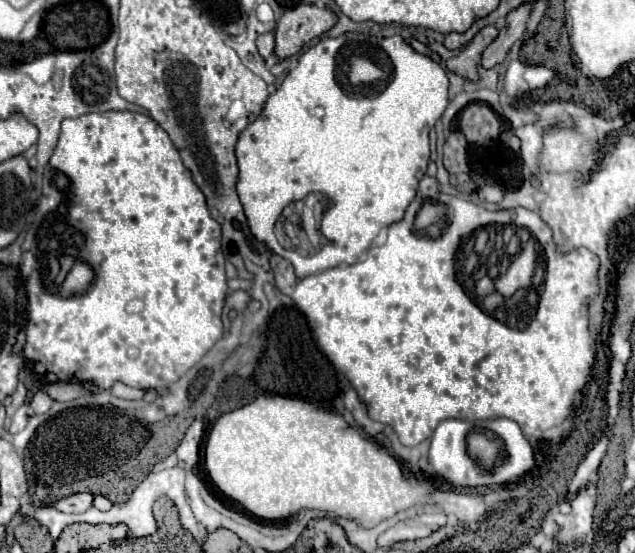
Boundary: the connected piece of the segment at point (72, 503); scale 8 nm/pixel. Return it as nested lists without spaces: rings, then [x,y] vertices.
[[[72,494],[68,498],[62,498],[54,504],[54,508],[62,510],[62,512],[86,512],[88,508],[92,508],[94,502],[94,494]]]

